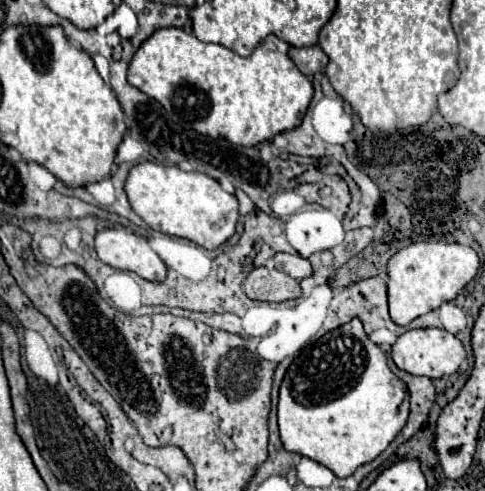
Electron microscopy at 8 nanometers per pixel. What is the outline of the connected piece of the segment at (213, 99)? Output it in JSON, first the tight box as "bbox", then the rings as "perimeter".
{"bbox":[127,27,313,147],"perimeter":[[[177,27],[155,29],[135,51],[127,81],[159,101],[169,117],[207,137],[221,137],[235,145],[253,147],[273,135],[295,129],[311,103],[313,85],[287,55],[289,45],[275,35],[263,39],[249,57],[203,43]]]}

